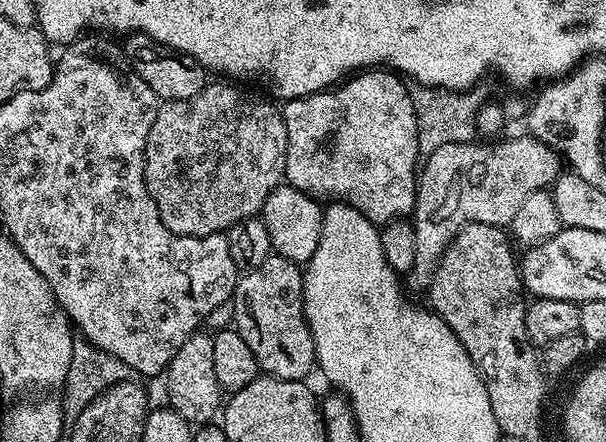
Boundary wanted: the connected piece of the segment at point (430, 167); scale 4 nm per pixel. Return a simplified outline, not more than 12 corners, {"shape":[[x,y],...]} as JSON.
{"shape":[[538,137],[424,158],[410,290],[471,223],[512,226],[561,176]]}

